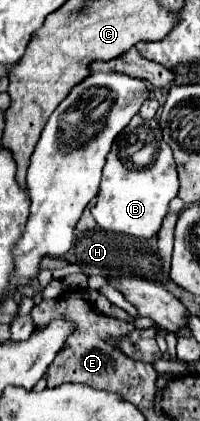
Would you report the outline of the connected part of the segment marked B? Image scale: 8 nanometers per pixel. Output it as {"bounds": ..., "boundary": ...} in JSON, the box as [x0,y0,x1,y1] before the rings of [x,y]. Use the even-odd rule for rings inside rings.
{"bounds":[92,115,178,239],"boundary":[[[136,115],[130,125],[114,139],[112,151],[106,157],[98,203],[92,209],[96,223],[112,233],[126,233],[138,239],[150,239],[160,231],[162,219],[168,213],[168,205],[177,193],[178,173],[172,149],[160,139],[160,129],[154,121],[144,121],[140,115]],[[148,139],[154,145],[152,165],[134,167],[132,155]]]}

